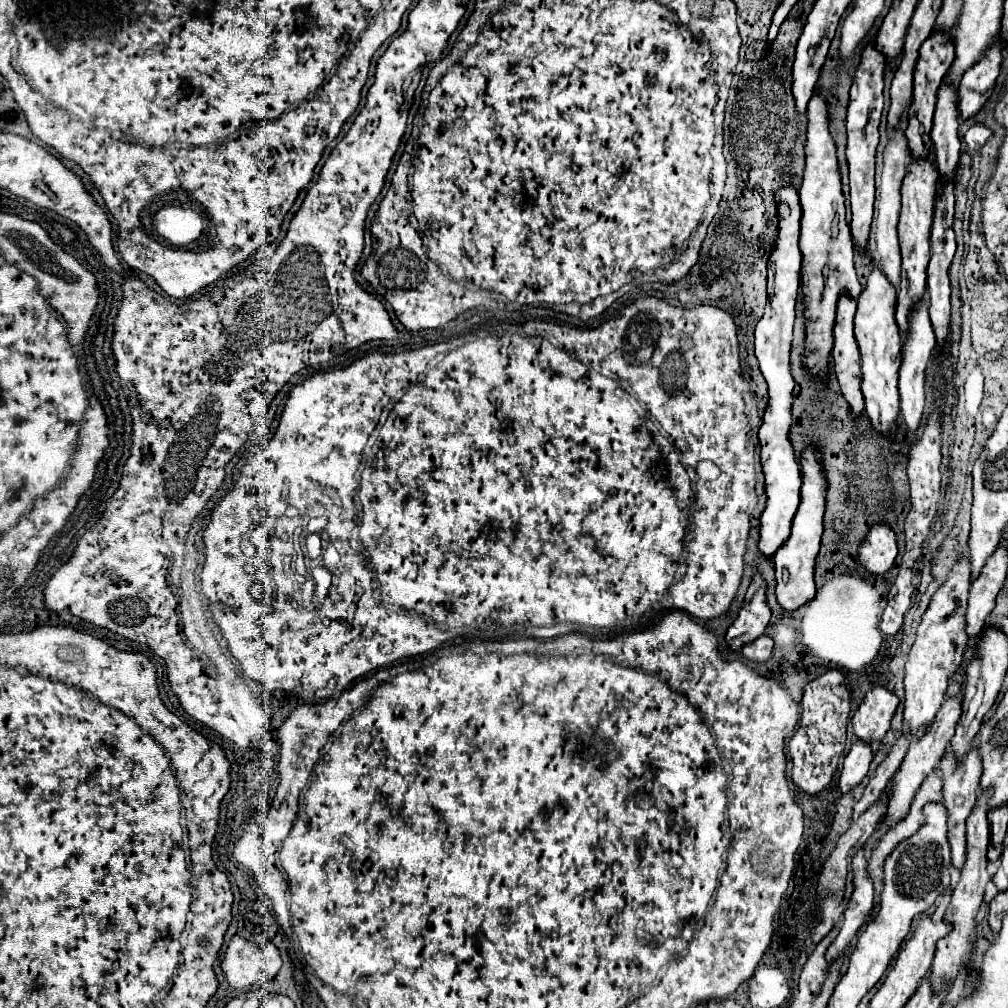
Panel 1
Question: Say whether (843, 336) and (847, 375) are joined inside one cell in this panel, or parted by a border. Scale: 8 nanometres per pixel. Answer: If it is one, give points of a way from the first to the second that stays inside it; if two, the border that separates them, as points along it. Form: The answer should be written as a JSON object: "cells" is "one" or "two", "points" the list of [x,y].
{"cells":"one","points":[[849,356]]}

